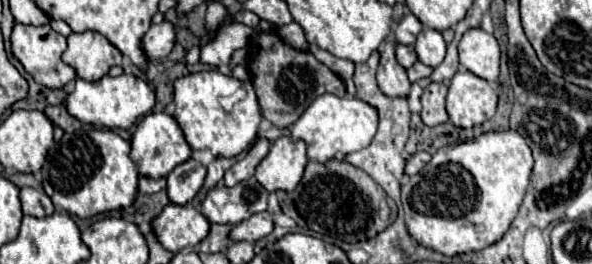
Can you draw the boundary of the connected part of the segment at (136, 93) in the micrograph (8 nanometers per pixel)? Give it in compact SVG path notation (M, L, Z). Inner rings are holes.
M105 75L101 81L91 83L77 79L75 91L67 97L67 111L81 123L89 123L95 127L107 127L107 129L129 129L137 123L143 115L147 115L155 105L155 93L153 89L135 75L119 75L109 77Z

